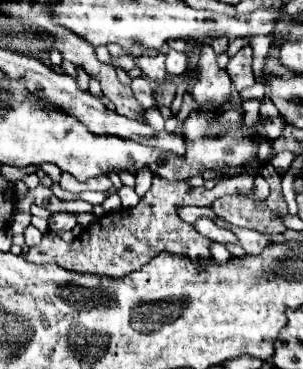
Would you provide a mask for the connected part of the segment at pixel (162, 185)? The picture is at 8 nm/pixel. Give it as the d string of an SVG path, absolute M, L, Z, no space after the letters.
M153 178L151 190L141 198L141 202L135 208L103 214L89 228L83 228L81 234L69 246L63 246L65 242L55 240L53 248L49 252L51 236L45 236L47 250L43 252L45 254L43 260L51 258L57 266L77 272L77 274L105 275L112 278L120 278L139 269L159 252L187 256L195 266L205 268L213 262L213 258L211 258L213 240L201 236L193 224L183 222L177 214L177 208L205 205L208 207L215 199L216 196L212 190L208 190L204 186L193 188L188 181L175 181L174 183L169 180L161 180L161 178Z

